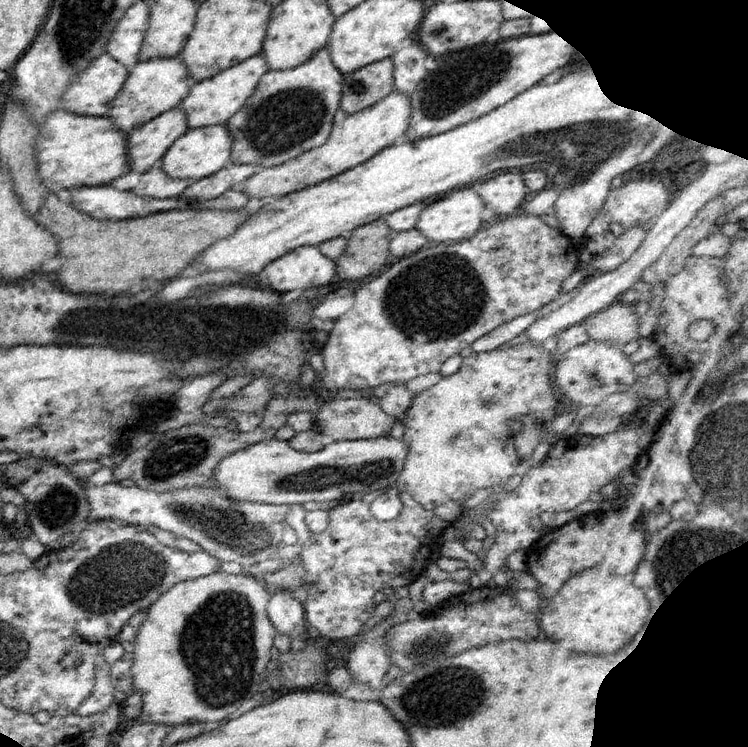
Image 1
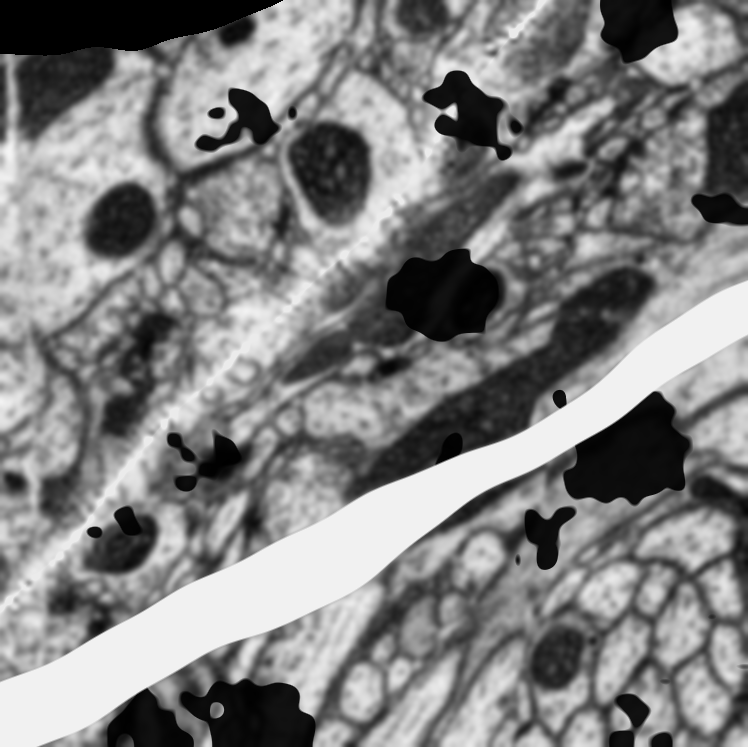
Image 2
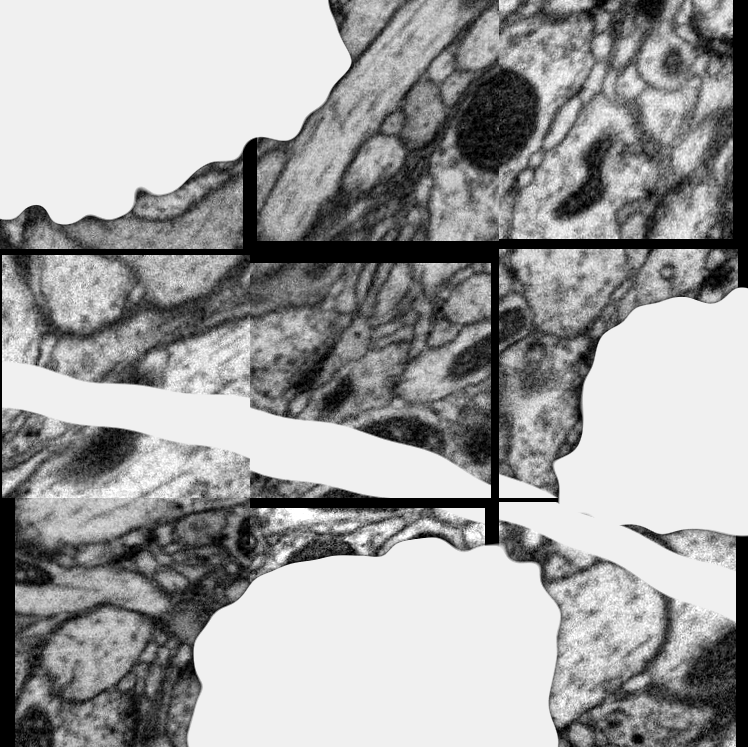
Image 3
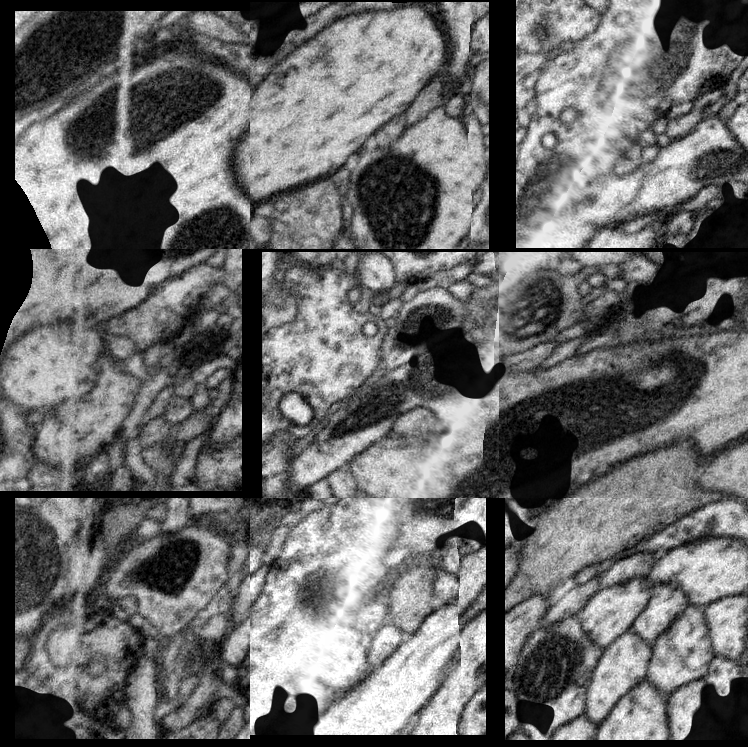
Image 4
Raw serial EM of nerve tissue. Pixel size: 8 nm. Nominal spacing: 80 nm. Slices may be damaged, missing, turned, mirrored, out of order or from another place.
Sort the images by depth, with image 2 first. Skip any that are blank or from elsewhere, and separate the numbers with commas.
2, 4, 1, 3

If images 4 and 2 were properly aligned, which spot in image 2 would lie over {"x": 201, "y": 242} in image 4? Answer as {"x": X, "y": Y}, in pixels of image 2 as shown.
{"x": 111, "y": 226}

